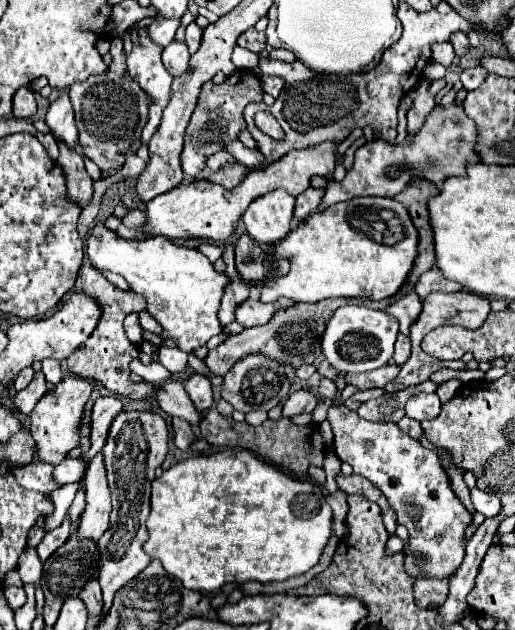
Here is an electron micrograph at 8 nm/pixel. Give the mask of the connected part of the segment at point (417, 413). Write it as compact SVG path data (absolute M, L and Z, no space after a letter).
M417 394L411 396L405 404L405 414L413 420L431 420L435 416L439 416L441 412L441 402L437 394Z

